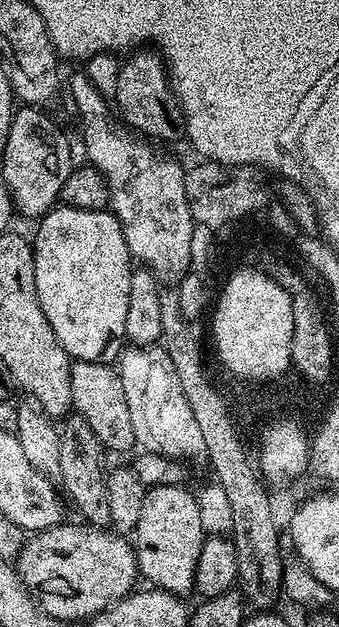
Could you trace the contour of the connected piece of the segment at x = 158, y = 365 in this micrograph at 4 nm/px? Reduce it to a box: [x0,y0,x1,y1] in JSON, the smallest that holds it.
[117,345,204,460]

